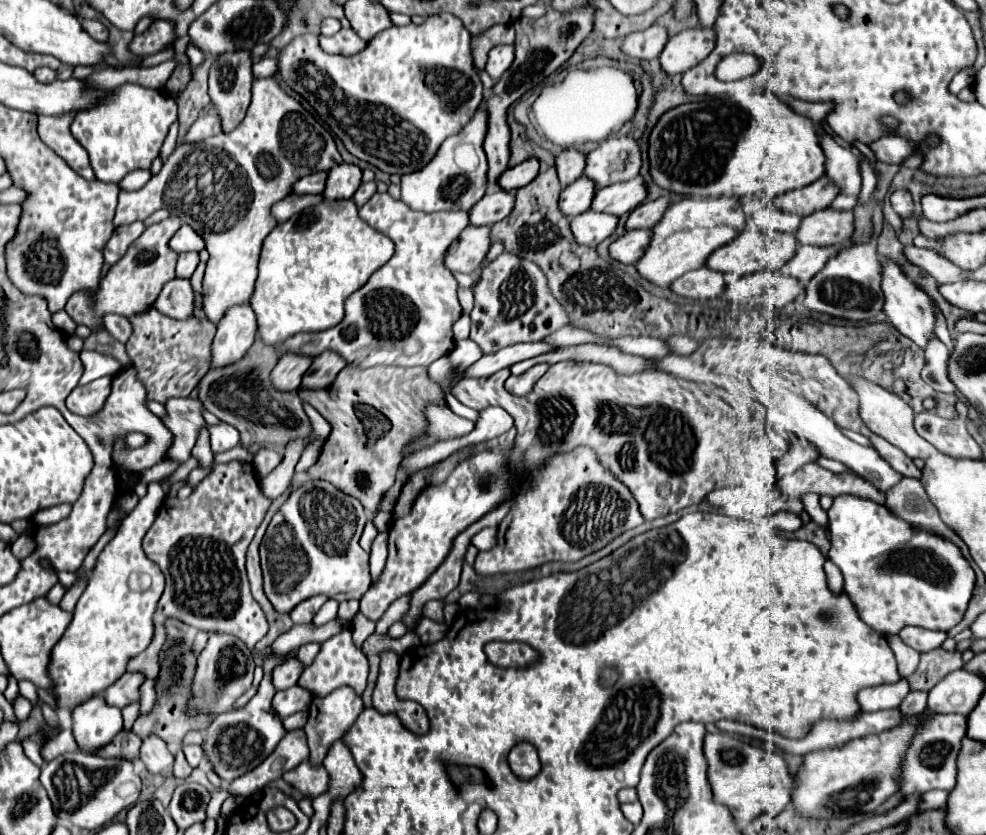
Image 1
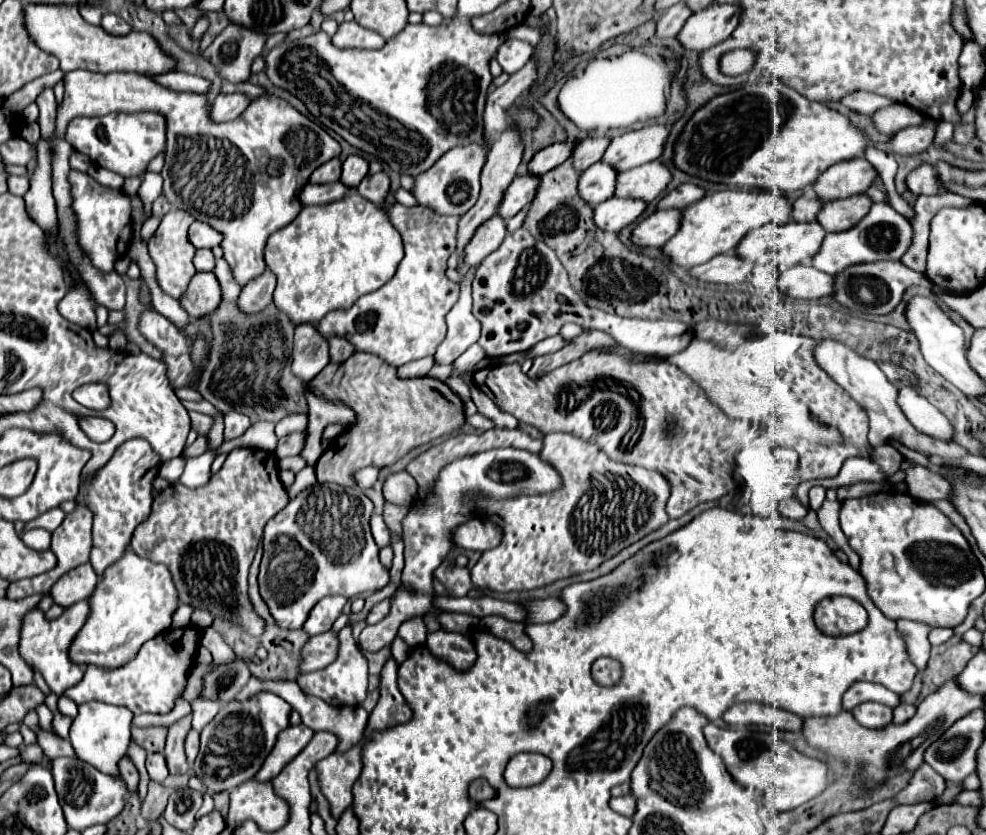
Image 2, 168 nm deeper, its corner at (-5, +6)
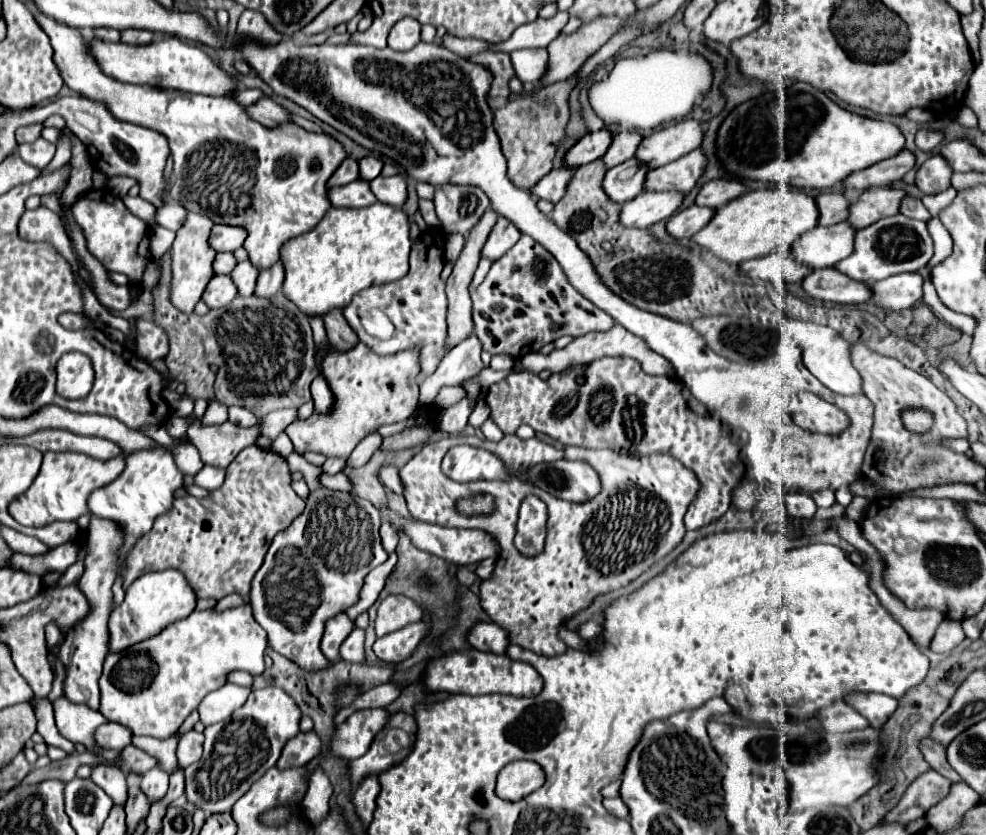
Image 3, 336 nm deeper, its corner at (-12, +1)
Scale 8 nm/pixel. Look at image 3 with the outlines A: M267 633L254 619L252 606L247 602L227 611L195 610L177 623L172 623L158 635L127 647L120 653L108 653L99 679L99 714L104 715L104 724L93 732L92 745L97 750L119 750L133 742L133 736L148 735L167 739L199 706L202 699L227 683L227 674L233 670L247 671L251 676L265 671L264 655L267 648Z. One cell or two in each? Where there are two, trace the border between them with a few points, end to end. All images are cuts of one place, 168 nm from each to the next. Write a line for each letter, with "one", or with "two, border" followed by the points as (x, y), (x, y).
A: two, border (106, 721), (108, 719), (120, 722), (133, 735)

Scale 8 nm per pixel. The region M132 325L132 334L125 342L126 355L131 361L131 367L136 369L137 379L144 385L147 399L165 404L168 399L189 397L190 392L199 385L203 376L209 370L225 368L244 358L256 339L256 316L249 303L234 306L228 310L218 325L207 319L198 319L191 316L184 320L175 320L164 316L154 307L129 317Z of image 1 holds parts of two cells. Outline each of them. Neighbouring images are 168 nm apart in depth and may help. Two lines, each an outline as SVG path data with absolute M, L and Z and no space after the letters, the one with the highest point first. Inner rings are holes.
M249 303L228 310L217 325L209 370L225 368L244 358L256 339L256 316Z
M154 307L129 319L133 331L125 342L126 355L131 361L131 367L136 369L137 379L146 389L147 399L165 404L171 398L189 397L190 392L209 372L212 339L217 325L194 316L175 320L164 316Z

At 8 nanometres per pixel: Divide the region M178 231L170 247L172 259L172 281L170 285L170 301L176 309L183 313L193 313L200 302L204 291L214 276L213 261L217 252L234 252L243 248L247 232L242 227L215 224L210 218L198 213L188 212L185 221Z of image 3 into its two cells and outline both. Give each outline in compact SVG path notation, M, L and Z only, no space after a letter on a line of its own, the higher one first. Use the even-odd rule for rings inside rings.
M188 212L185 221L178 231L170 247L170 259L172 259L172 281L170 285L170 301L176 309L183 313L193 313L197 303L200 302L204 291L214 276L213 261L216 251L208 245L212 226L215 225L210 218L198 213Z
M215 224L210 232L208 245L216 252L234 252L243 248L246 236L247 232L242 227Z

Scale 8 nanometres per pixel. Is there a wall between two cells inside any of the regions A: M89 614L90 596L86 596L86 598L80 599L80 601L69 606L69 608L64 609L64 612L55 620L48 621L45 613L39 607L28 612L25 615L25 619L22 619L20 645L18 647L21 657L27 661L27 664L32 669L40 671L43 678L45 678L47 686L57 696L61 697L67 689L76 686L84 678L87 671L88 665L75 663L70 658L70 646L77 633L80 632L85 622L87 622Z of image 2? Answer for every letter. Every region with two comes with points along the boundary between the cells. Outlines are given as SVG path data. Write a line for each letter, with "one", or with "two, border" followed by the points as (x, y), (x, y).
A: one

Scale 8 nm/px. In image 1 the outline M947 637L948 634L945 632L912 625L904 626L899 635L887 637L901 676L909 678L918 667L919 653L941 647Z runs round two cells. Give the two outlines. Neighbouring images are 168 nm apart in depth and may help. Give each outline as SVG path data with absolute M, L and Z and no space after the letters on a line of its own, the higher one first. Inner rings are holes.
M904 626L900 630L900 639L907 646L914 648L918 653L928 652L935 648L941 647L941 644L946 641L948 634L942 631L929 630L920 626Z
M893 635L887 637L889 648L893 650L894 657L896 657L897 670L901 676L909 678L919 663L919 653L914 648L907 646L906 643L900 639L900 635Z

